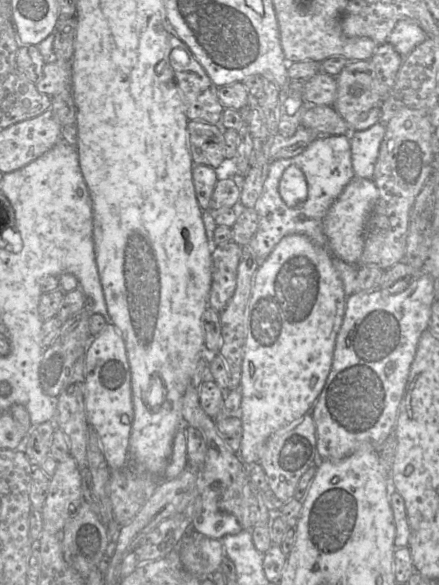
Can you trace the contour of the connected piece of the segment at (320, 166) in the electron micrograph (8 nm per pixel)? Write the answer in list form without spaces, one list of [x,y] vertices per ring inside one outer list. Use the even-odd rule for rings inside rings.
[[[349,135],[319,136],[301,154],[292,158],[272,161],[267,179],[263,184],[262,193],[254,207],[259,216],[258,229],[249,242],[258,264],[260,265],[269,256],[274,247],[285,236],[293,234],[305,235],[331,256],[333,266],[342,281],[345,295],[348,297],[357,292],[356,276],[358,266],[348,264],[335,256],[323,232],[323,221],[328,210],[354,176]],[[292,165],[303,172],[308,184],[308,197],[297,207],[287,206],[279,193],[279,183],[282,175]]]

